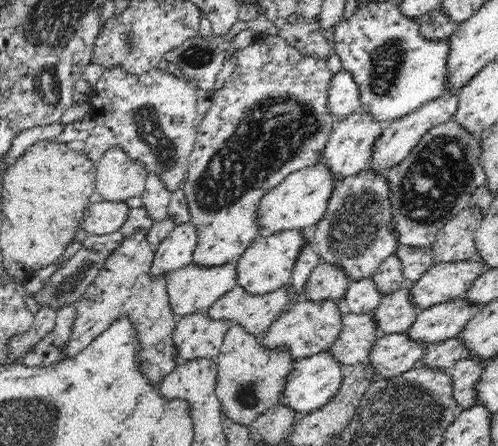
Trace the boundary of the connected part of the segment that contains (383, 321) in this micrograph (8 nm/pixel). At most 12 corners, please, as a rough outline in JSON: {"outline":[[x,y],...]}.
{"outline":[[412,283],[381,298],[379,329],[399,334],[416,324]]}

